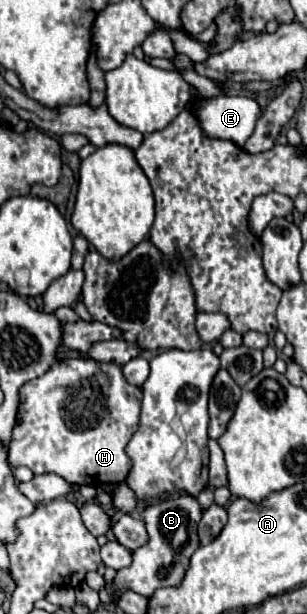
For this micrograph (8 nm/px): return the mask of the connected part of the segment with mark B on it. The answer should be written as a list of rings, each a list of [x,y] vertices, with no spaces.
[[[189,494],[165,496],[155,504],[149,504],[143,510],[143,522],[145,522],[149,540],[147,544],[143,544],[133,552],[131,566],[117,572],[113,580],[115,596],[119,596],[123,590],[135,590],[145,598],[149,598],[157,588],[177,586],[181,582],[185,568],[189,566],[191,554],[199,546],[199,536],[197,536],[199,520],[201,520],[201,506]]]

